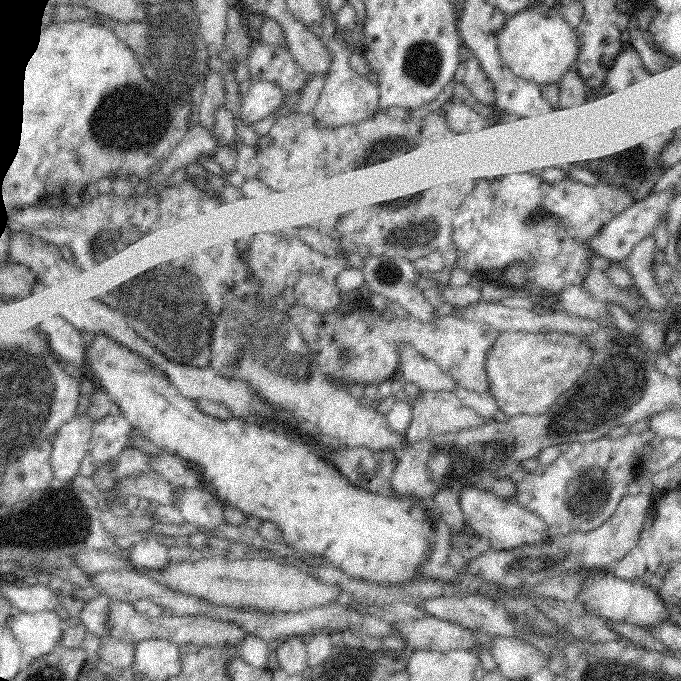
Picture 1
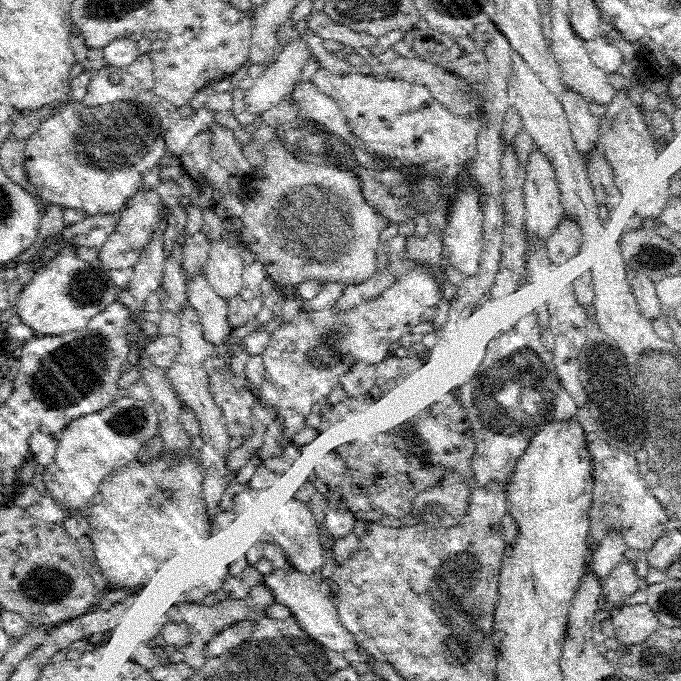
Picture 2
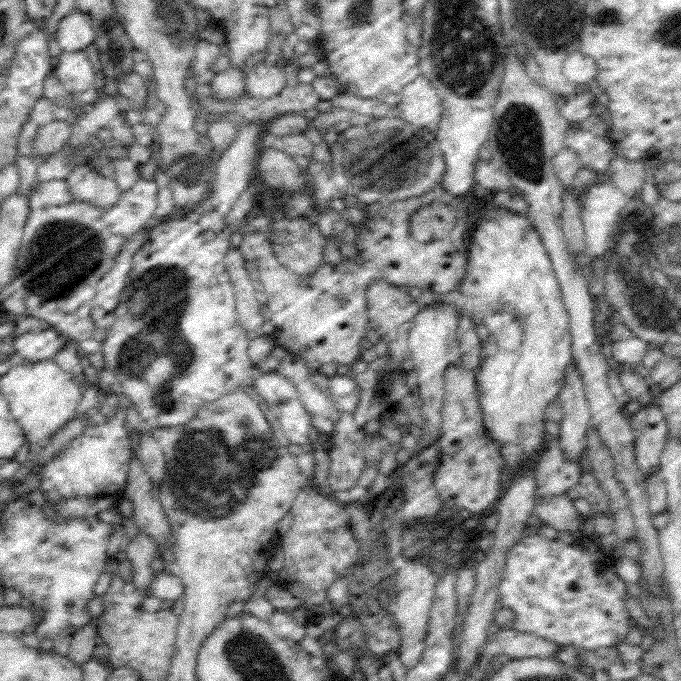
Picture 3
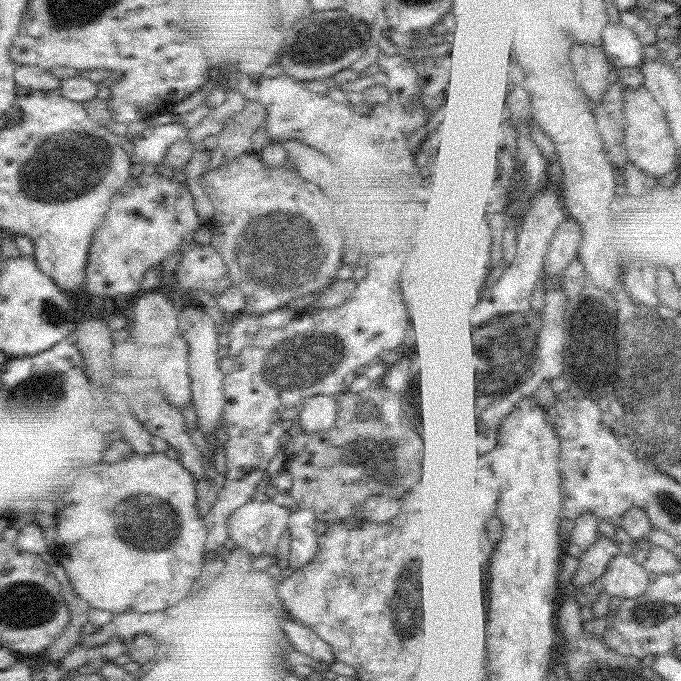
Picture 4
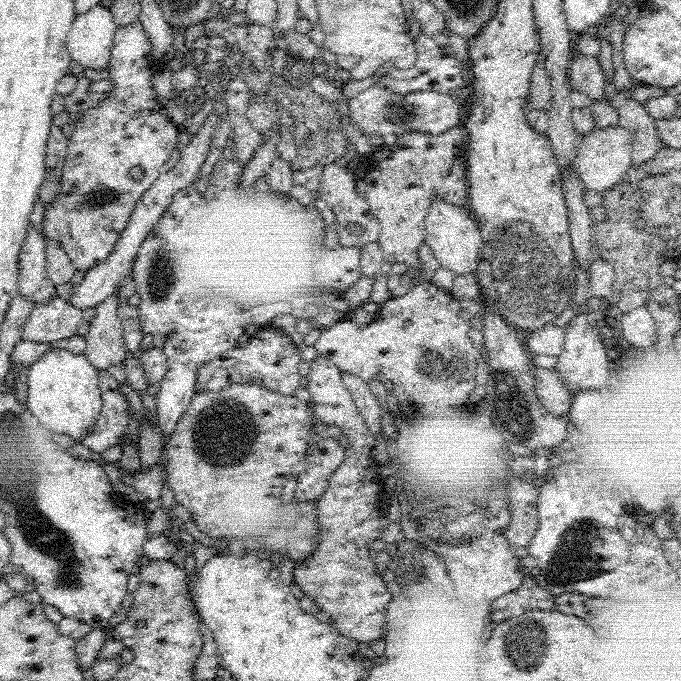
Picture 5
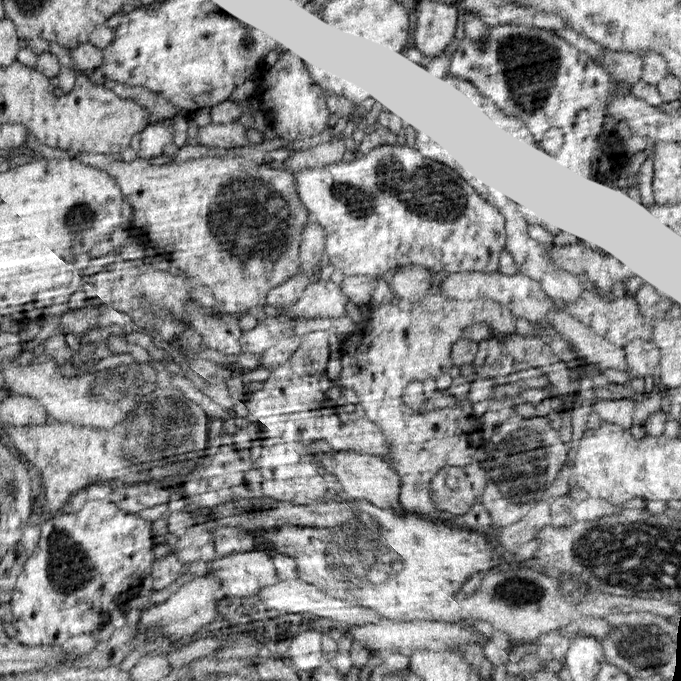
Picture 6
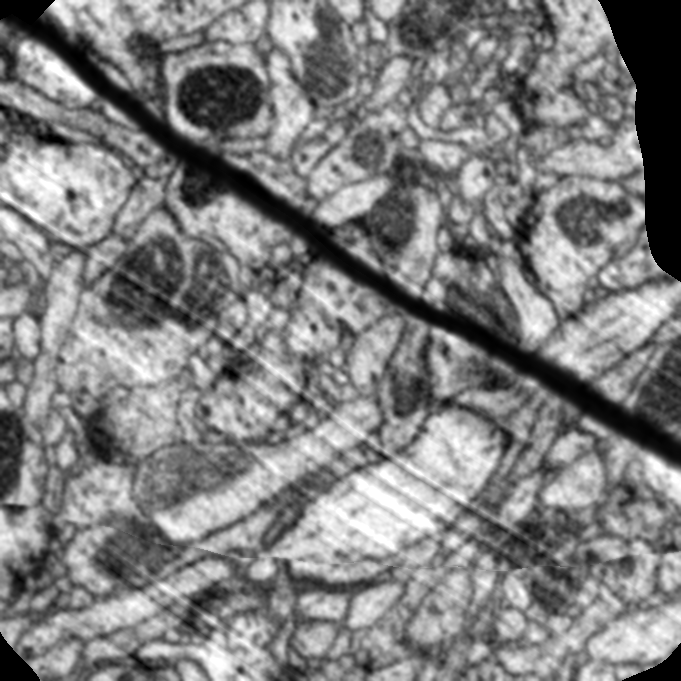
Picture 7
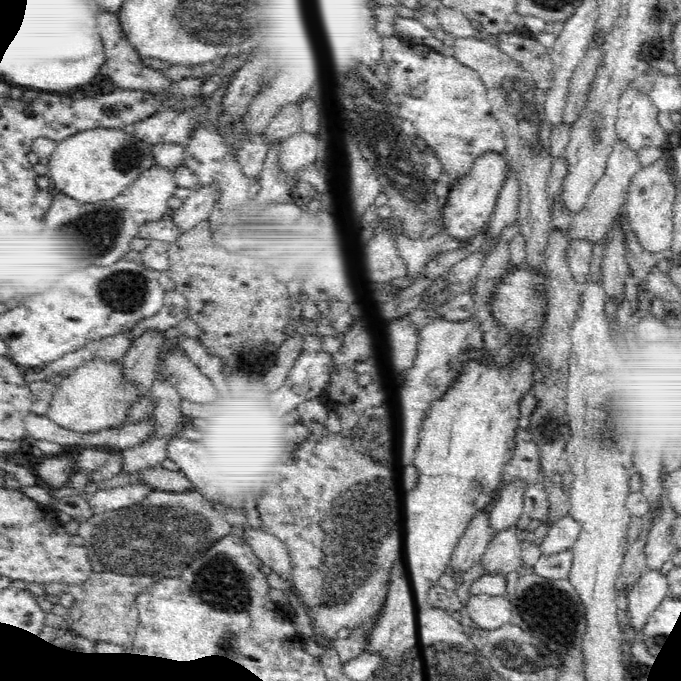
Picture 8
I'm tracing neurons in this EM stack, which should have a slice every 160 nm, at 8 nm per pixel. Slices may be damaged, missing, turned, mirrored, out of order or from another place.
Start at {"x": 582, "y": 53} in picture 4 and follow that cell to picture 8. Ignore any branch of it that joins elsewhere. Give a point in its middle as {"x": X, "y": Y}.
{"x": 608, "y": 195}

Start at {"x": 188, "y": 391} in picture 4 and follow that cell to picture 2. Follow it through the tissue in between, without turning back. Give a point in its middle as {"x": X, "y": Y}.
{"x": 213, "y": 310}

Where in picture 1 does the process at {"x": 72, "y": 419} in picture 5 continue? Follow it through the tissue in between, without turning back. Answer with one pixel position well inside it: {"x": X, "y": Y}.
{"x": 537, "y": 45}

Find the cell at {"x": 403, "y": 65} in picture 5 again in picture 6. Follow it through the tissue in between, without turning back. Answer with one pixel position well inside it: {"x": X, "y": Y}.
{"x": 610, "y": 465}

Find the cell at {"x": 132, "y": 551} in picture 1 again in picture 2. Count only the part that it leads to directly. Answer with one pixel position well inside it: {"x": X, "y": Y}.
{"x": 669, "y": 548}

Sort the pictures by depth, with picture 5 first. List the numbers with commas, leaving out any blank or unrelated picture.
5, 6, 3, 7, 1, 8, 2, 4

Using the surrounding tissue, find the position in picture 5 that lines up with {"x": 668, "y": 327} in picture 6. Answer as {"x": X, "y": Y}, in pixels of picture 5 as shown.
{"x": 233, "y": 4}

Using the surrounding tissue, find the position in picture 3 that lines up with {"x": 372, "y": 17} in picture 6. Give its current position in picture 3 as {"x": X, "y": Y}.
{"x": 37, "y": 412}

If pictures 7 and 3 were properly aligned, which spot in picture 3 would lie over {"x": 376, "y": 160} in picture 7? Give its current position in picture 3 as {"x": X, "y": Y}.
{"x": 201, "y": 172}

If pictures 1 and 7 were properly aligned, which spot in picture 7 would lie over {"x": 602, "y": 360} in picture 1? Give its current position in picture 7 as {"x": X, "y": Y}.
{"x": 371, "y": 228}

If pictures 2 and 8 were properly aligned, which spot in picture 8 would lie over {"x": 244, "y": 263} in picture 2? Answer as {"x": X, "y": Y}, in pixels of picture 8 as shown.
{"x": 306, "y": 178}

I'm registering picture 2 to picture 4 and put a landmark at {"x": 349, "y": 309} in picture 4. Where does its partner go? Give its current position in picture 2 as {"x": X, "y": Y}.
{"x": 383, "y": 287}

